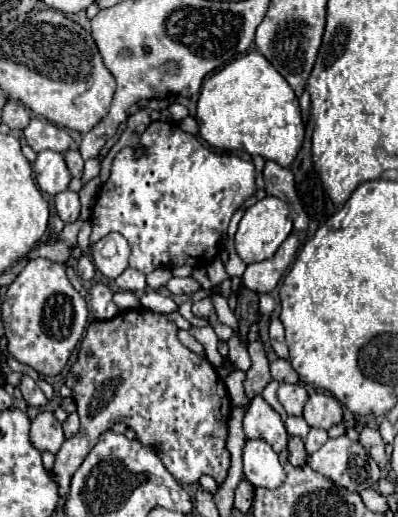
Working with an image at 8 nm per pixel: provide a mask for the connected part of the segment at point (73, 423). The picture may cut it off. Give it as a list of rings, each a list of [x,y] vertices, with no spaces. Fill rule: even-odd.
[[[70,414],[70,416],[68,416],[68,420],[66,420],[62,426],[64,426],[64,434],[66,434],[66,438],[76,436],[76,434],[78,434],[78,430],[80,430],[78,414]]]

